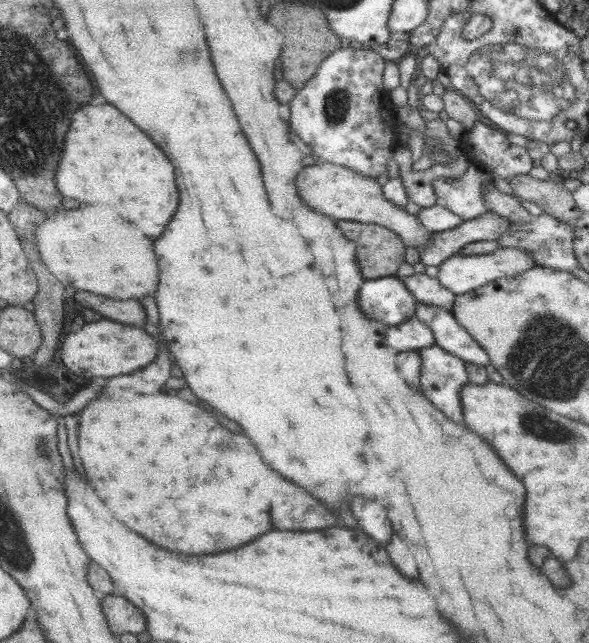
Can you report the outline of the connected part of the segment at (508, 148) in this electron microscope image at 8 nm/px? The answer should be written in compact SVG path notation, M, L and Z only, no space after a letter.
M479 120L475 121L459 136L458 142L461 145L461 151L465 153L471 165L486 166L493 175L501 176L506 181L518 174L527 174L533 166L533 161L527 155L526 148L511 144L507 141L504 131L490 128Z

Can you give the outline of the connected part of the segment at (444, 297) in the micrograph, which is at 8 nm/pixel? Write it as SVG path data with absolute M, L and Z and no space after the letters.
M413 272L409 276L399 277L399 279L417 303L438 306L449 312L452 309L456 295L443 289L435 277L430 278L425 273Z

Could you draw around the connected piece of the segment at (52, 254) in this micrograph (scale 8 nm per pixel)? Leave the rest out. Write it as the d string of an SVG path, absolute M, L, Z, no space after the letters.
M81 206L75 210L55 211L37 226L34 238L40 259L64 288L73 287L109 298L138 300L139 297L153 295L159 284L157 260L153 258L151 240L121 220L109 206Z

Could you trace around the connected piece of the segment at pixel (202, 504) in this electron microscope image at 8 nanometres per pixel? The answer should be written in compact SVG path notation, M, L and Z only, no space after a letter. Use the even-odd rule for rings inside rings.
M133 394L131 400L119 398L119 400L111 400L111 398L97 398L95 402L91 402L89 406L85 406L81 412L78 411L78 432L79 432L79 456L81 456L81 464L85 468L85 474L89 478L89 484L95 488L97 496L101 498L101 502L105 502L105 506L113 512L113 516L123 522L125 526L129 526L129 530L141 534L143 538L147 538L149 542L163 546L167 550L175 550L175 552L183 552L183 554L213 554L219 550L229 550L229 548L237 548L253 538L257 538L259 534L271 530L271 526L275 530L319 530L325 526L341 526L339 520L329 514L315 498L311 498L309 494L305 494L303 490L299 490L297 486L281 480L277 474L273 474L265 462L261 462L255 446L249 442L249 438L233 434L229 430L225 430L223 426L219 426L207 412L203 412L199 406L189 404L177 396L167 396L167 394ZM247 484L255 484L255 490L247 490Z

